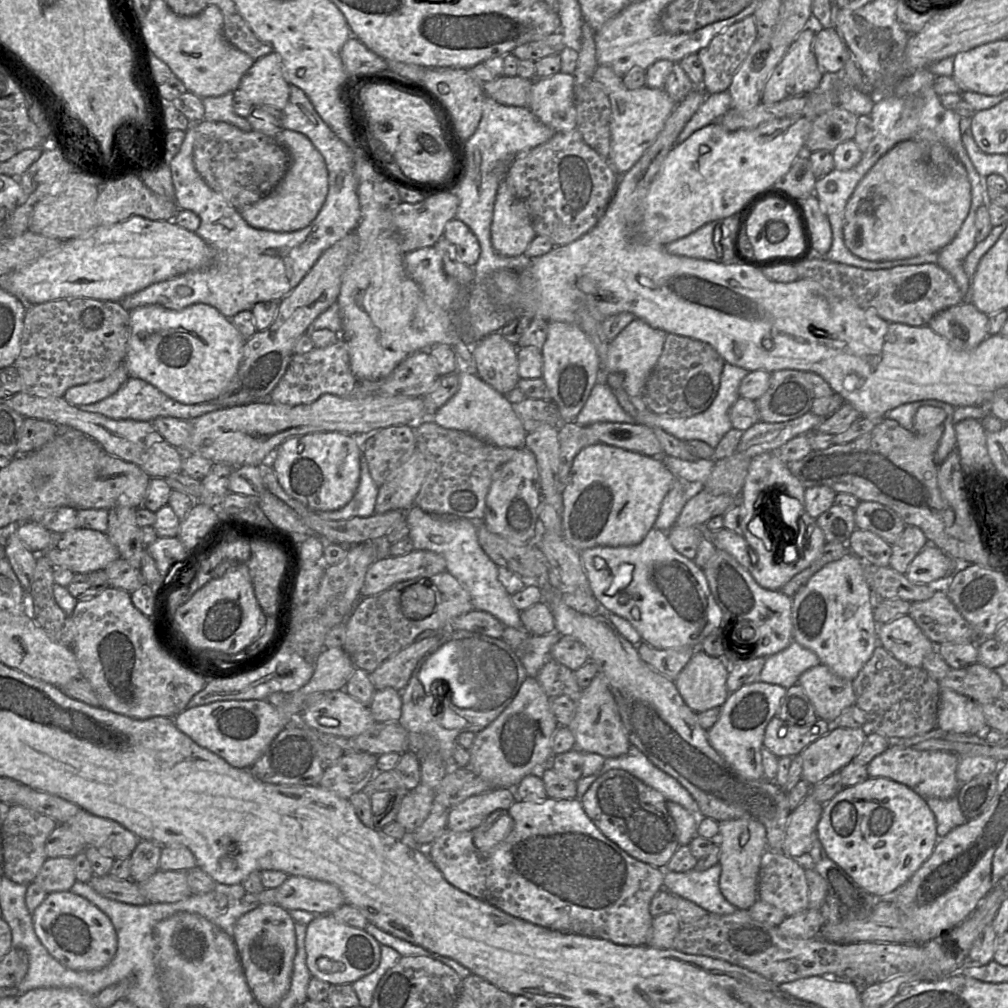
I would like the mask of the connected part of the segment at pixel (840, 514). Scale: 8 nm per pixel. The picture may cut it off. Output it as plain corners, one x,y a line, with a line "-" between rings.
834,504
815,520
826,542
848,543
851,534
856,529
854,510

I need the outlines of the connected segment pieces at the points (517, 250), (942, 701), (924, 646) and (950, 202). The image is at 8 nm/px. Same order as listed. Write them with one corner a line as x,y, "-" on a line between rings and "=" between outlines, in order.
504,179
499,182
491,223
491,243
503,256
525,254
536,233
524,201
517,198
=
940,688
937,728
956,734
983,735
988,728
981,705
950,689
=
909,615
878,625
878,643
899,662
921,668
924,658
935,650
933,644
=
906,140
898,143
874,164
854,189
845,207
843,237
846,247
857,257
868,261
893,261
929,253
938,253
954,239
960,230
971,205
971,186
967,178
966,170
958,160
955,166
951,165
945,169
945,172
933,169
927,160
926,145
928,144
918,143
915,140

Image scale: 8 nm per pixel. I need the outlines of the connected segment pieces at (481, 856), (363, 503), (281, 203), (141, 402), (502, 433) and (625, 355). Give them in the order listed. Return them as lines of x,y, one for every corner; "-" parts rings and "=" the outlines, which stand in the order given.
577,798
517,799
506,814
513,820
510,834
487,851
475,846
475,828
463,832
445,828
426,847
428,856
448,883
511,916
544,928
601,938
620,945
646,945
654,918
649,906
655,894
663,888
662,869
635,859
608,839
588,817
=
362,454
360,458
359,485
353,498
338,510
316,511
315,513
328,520
371,516
375,514
378,489
379,486
373,480
366,458
=
284,129
276,138
289,155
285,176
267,196
238,211
253,228
293,232
307,227
321,210
328,193
328,172
323,156
305,135
=
129,377
117,392
92,404
80,405
78,408
85,412
102,414
115,420
135,420
152,422
158,417
173,417
192,421
206,413
224,408
215,402
200,404
182,404
157,389
152,384
134,377
=
459,368
460,386
457,393
433,416
438,425
469,433
497,447
521,448
527,432
516,414
513,404
503,394
484,382
473,369
=
634,318
615,339
609,342
607,357
598,371
598,382
607,383
608,374
621,373
627,394
630,397
642,396
646,382
661,355
666,335
665,331

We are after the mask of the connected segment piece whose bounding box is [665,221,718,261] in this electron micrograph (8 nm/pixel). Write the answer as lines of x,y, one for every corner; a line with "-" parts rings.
711,221
693,233
677,239
665,246
672,255
717,261
716,249
713,244
713,232
718,221

